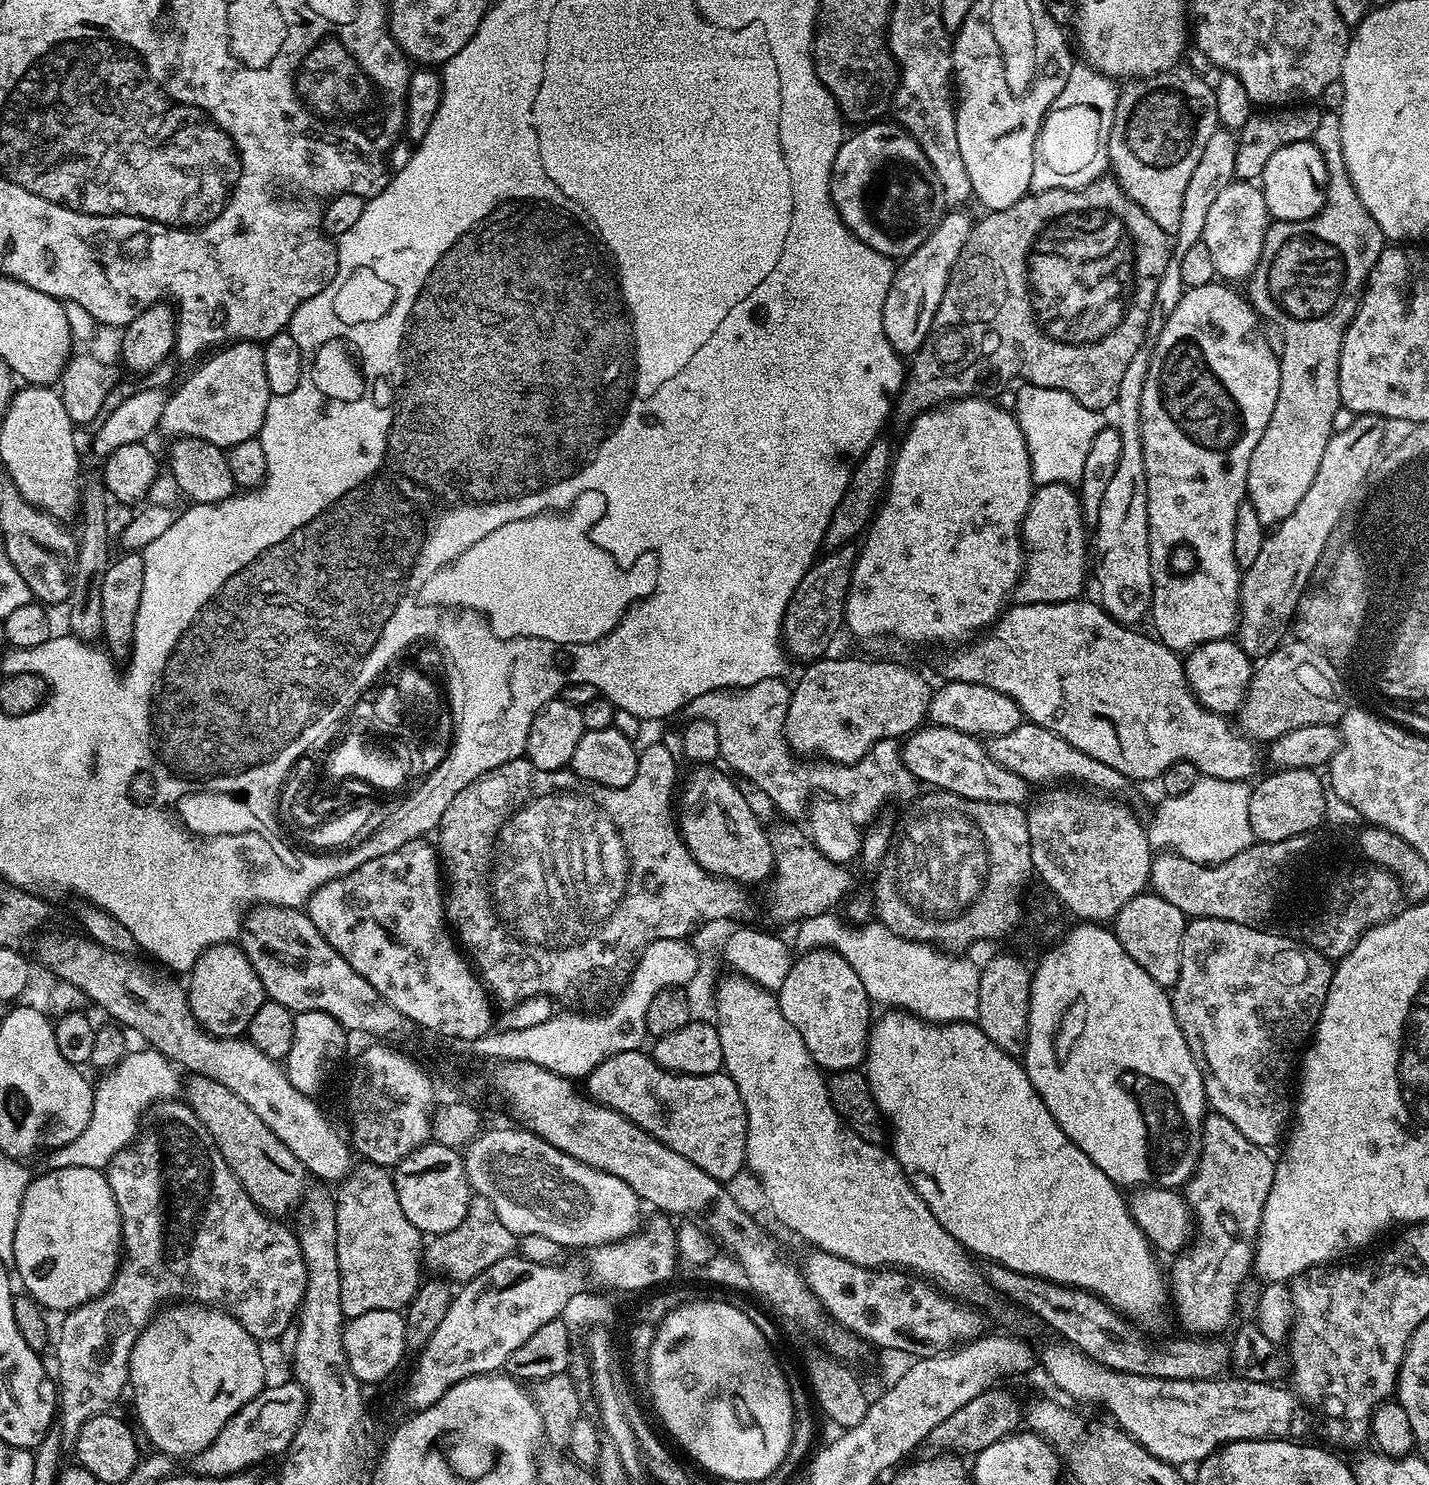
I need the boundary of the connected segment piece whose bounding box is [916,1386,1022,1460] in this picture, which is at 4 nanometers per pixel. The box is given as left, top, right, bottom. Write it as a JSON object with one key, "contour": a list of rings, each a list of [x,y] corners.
{"contour":[[[1004,1386],[988,1388],[973,1401],[962,1406],[957,1413],[934,1426],[933,1430],[930,1430],[930,1434],[917,1448],[917,1457],[922,1460],[929,1460],[936,1458],[943,1452],[975,1454],[985,1449],[986,1446],[1000,1441],[1002,1437],[1009,1436],[1017,1431],[1018,1422],[1020,1420],[1021,1423],[1022,1420],[1022,1404],[1020,1408],[1017,1398],[1010,1391],[1000,1387]]]}

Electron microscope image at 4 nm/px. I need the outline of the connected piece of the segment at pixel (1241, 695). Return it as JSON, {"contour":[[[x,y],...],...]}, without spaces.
{"contour":[[[1235,639],[1211,640],[1191,649],[1183,657],[1184,673],[1192,686],[1192,692],[1200,699],[1200,704],[1219,716],[1231,717],[1239,713],[1247,698],[1248,688],[1254,671],[1253,657],[1240,648]]]}

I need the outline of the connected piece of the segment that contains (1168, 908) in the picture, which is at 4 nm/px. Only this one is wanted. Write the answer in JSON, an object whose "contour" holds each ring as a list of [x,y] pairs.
{"contour":[[[1145,890],[1140,895],[1130,898],[1122,910],[1118,910],[1114,921],[1114,931],[1118,942],[1122,942],[1122,950],[1158,982],[1165,990],[1171,990],[1178,982],[1178,974],[1182,970],[1182,934],[1186,917],[1178,906],[1166,902],[1166,898],[1157,896],[1151,890]]]}

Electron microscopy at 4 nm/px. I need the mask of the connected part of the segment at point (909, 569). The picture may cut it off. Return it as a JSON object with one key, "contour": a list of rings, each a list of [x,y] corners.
{"contour":[[[979,395],[965,396],[962,400],[950,400],[929,408],[927,412],[911,417],[908,433],[904,436],[900,448],[895,449],[892,471],[888,474],[886,491],[875,509],[874,515],[863,533],[864,545],[860,556],[855,557],[852,565],[852,577],[848,587],[848,596],[844,600],[844,624],[860,640],[884,640],[889,636],[900,644],[948,644],[956,646],[969,638],[975,637],[981,630],[987,629],[1000,617],[1016,583],[1020,580],[1020,571],[1024,568],[1024,546],[1022,529],[1026,510],[1034,499],[1034,481],[1032,463],[1015,415],[988,400],[980,400]]]}

